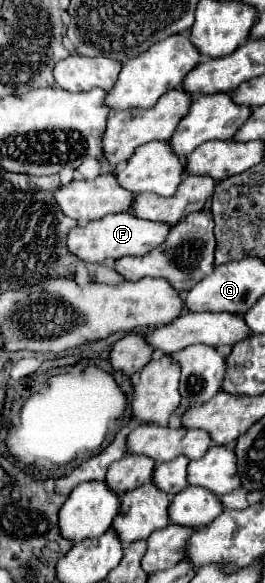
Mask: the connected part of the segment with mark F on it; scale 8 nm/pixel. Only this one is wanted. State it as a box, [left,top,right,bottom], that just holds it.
[69,212,173,262]

